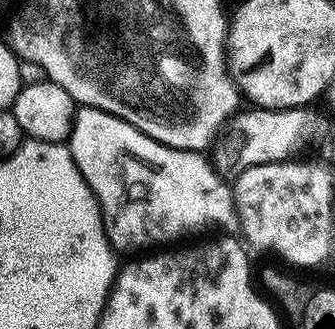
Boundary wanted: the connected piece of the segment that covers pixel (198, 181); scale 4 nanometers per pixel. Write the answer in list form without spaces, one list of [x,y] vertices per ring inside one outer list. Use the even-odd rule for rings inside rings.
[[[77,106],[76,115],[72,118],[72,134],[66,140],[66,146],[72,152],[72,160],[79,167],[82,177],[87,181],[93,192],[102,191],[102,149],[110,149],[114,155],[136,155],[140,161],[140,167],[148,167],[142,171],[140,179],[144,181],[144,187],[138,187],[134,191],[138,197],[146,199],[140,201],[140,209],[133,211],[123,211],[118,215],[116,225],[106,228],[108,238],[115,252],[140,251],[142,253],[159,248],[160,242],[164,245],[172,245],[175,239],[180,239],[183,235],[192,235],[195,231],[200,231],[204,226],[208,227],[233,227],[238,223],[236,216],[236,200],[232,197],[232,189],[229,180],[224,180],[210,164],[204,160],[203,154],[194,151],[179,151],[173,147],[168,147],[165,143],[154,141],[154,137],[148,135],[148,143],[152,147],[116,147],[112,143],[112,123],[116,123],[119,117],[106,113],[97,107]],[[154,195],[162,195],[162,205],[166,203],[166,209],[160,211],[160,217],[156,213],[150,215],[148,206],[154,203]],[[128,231],[140,231],[140,235],[128,235]],[[157,246],[157,247],[156,247]],[[146,249],[145,251],[142,251]]]

